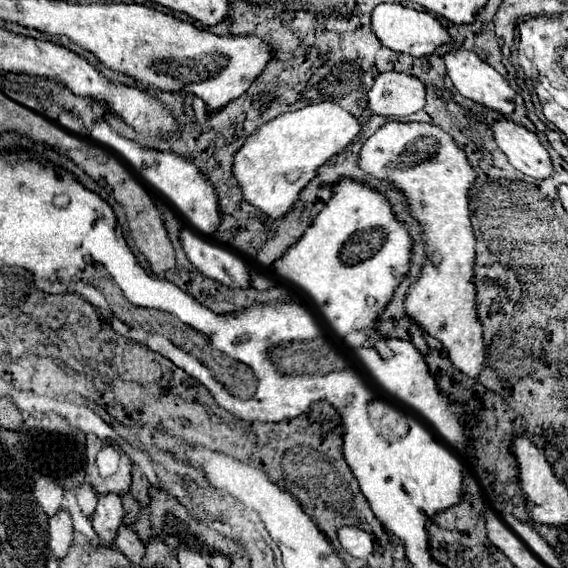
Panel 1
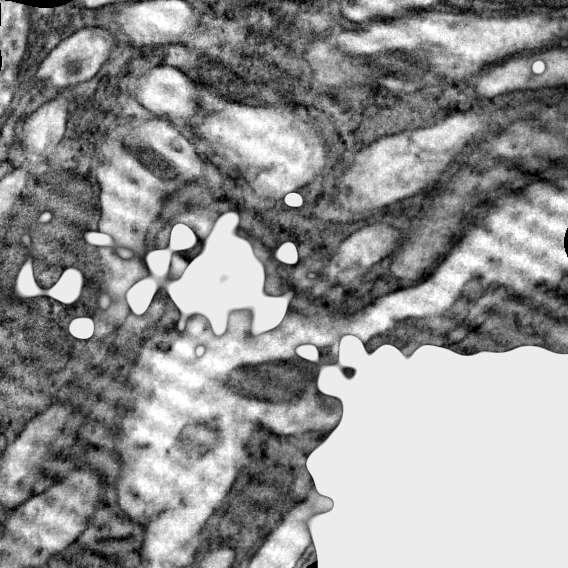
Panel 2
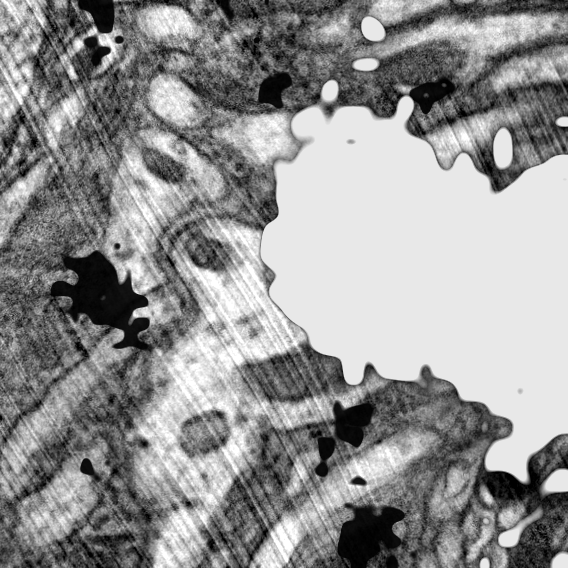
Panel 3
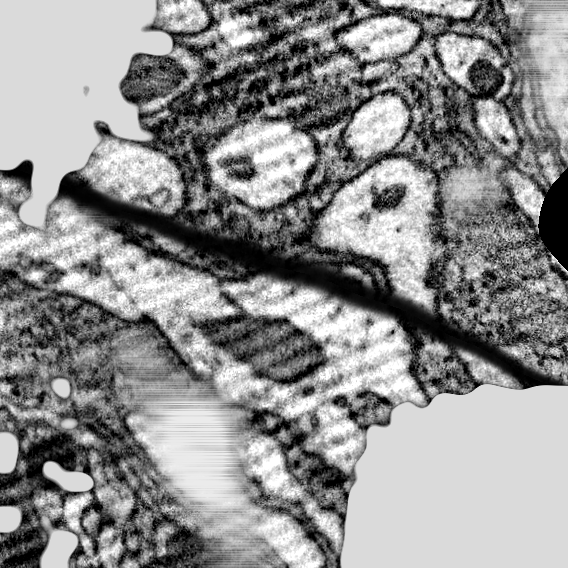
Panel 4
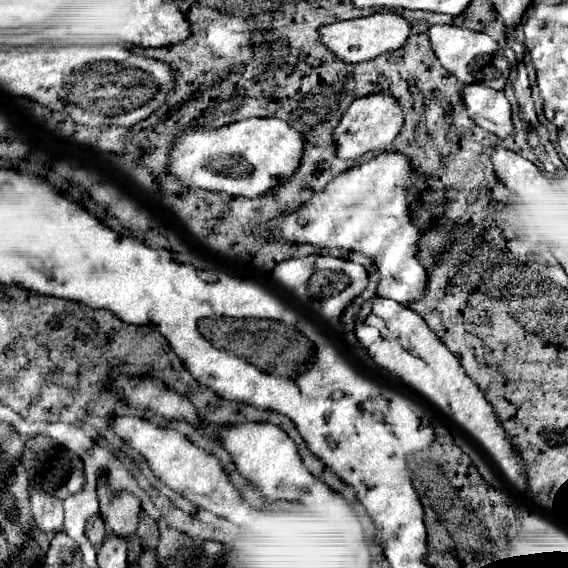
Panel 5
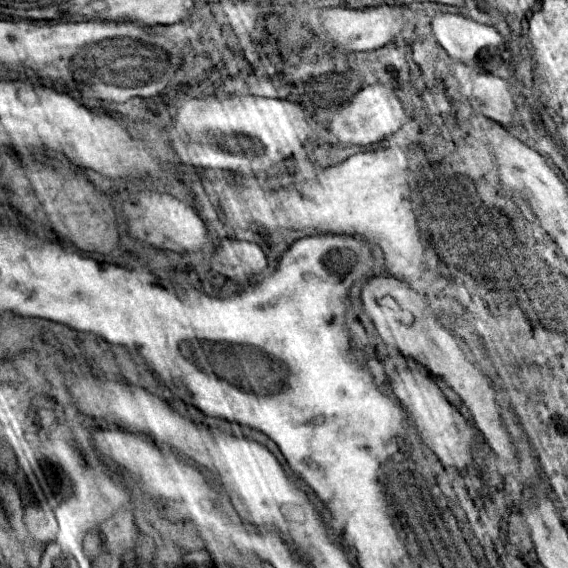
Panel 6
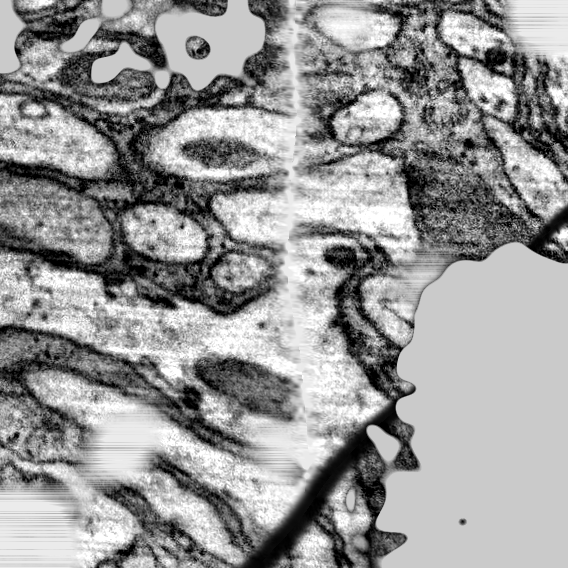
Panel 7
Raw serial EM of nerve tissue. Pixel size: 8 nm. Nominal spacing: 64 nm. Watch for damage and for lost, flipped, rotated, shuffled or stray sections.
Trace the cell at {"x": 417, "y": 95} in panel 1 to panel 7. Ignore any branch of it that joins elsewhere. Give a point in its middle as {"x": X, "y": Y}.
{"x": 377, "y": 115}

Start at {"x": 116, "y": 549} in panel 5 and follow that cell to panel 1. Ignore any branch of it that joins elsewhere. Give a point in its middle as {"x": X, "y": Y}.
{"x": 108, "y": 516}

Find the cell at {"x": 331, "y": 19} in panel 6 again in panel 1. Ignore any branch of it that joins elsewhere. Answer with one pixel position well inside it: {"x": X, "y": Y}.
{"x": 399, "y": 29}

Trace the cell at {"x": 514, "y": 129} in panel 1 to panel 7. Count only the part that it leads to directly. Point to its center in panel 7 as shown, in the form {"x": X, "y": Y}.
{"x": 497, "y": 95}

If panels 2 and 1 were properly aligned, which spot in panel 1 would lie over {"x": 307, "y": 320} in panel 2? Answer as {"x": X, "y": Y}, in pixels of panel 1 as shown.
{"x": 258, "y": 302}

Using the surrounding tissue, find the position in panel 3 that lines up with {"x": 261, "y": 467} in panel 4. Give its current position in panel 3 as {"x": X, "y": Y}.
{"x": 308, "y": 474}

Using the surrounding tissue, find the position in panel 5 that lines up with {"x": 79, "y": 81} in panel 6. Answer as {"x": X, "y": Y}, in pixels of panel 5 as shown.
{"x": 55, "y": 112}

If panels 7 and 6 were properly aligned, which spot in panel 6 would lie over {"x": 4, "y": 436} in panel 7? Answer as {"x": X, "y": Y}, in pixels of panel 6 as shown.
{"x": 0, "y": 422}

